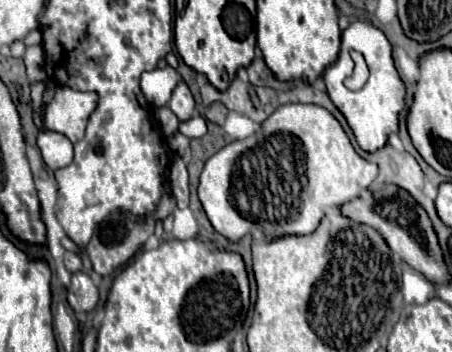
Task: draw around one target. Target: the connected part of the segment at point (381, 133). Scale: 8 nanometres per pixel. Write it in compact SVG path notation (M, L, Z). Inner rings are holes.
M361 20L351 22L341 34L339 56L331 66L325 68L323 80L325 80L331 102L347 118L347 124L351 126L359 146L367 152L375 152L377 148L383 148L389 132L397 132L397 116L399 116L399 110L403 110L405 106L405 86L395 70L395 62L391 56L391 44L385 38L385 34L379 28L375 28L371 22L361 22ZM351 50L357 50L363 54L365 62L369 64L369 72L371 72L367 84L355 92L347 90L343 84L343 80L351 74L351 56L349 56Z

